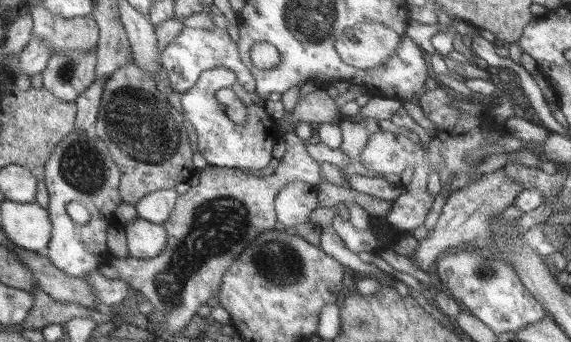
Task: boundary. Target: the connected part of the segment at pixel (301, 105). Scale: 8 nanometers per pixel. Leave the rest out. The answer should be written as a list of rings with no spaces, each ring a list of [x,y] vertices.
[[[325,90],[308,93],[305,97],[300,97],[293,108],[293,112],[278,119],[278,126],[281,124],[287,130],[295,131],[297,121],[307,121],[307,123],[331,123],[337,119],[341,113],[336,104],[336,98],[330,97]]]

